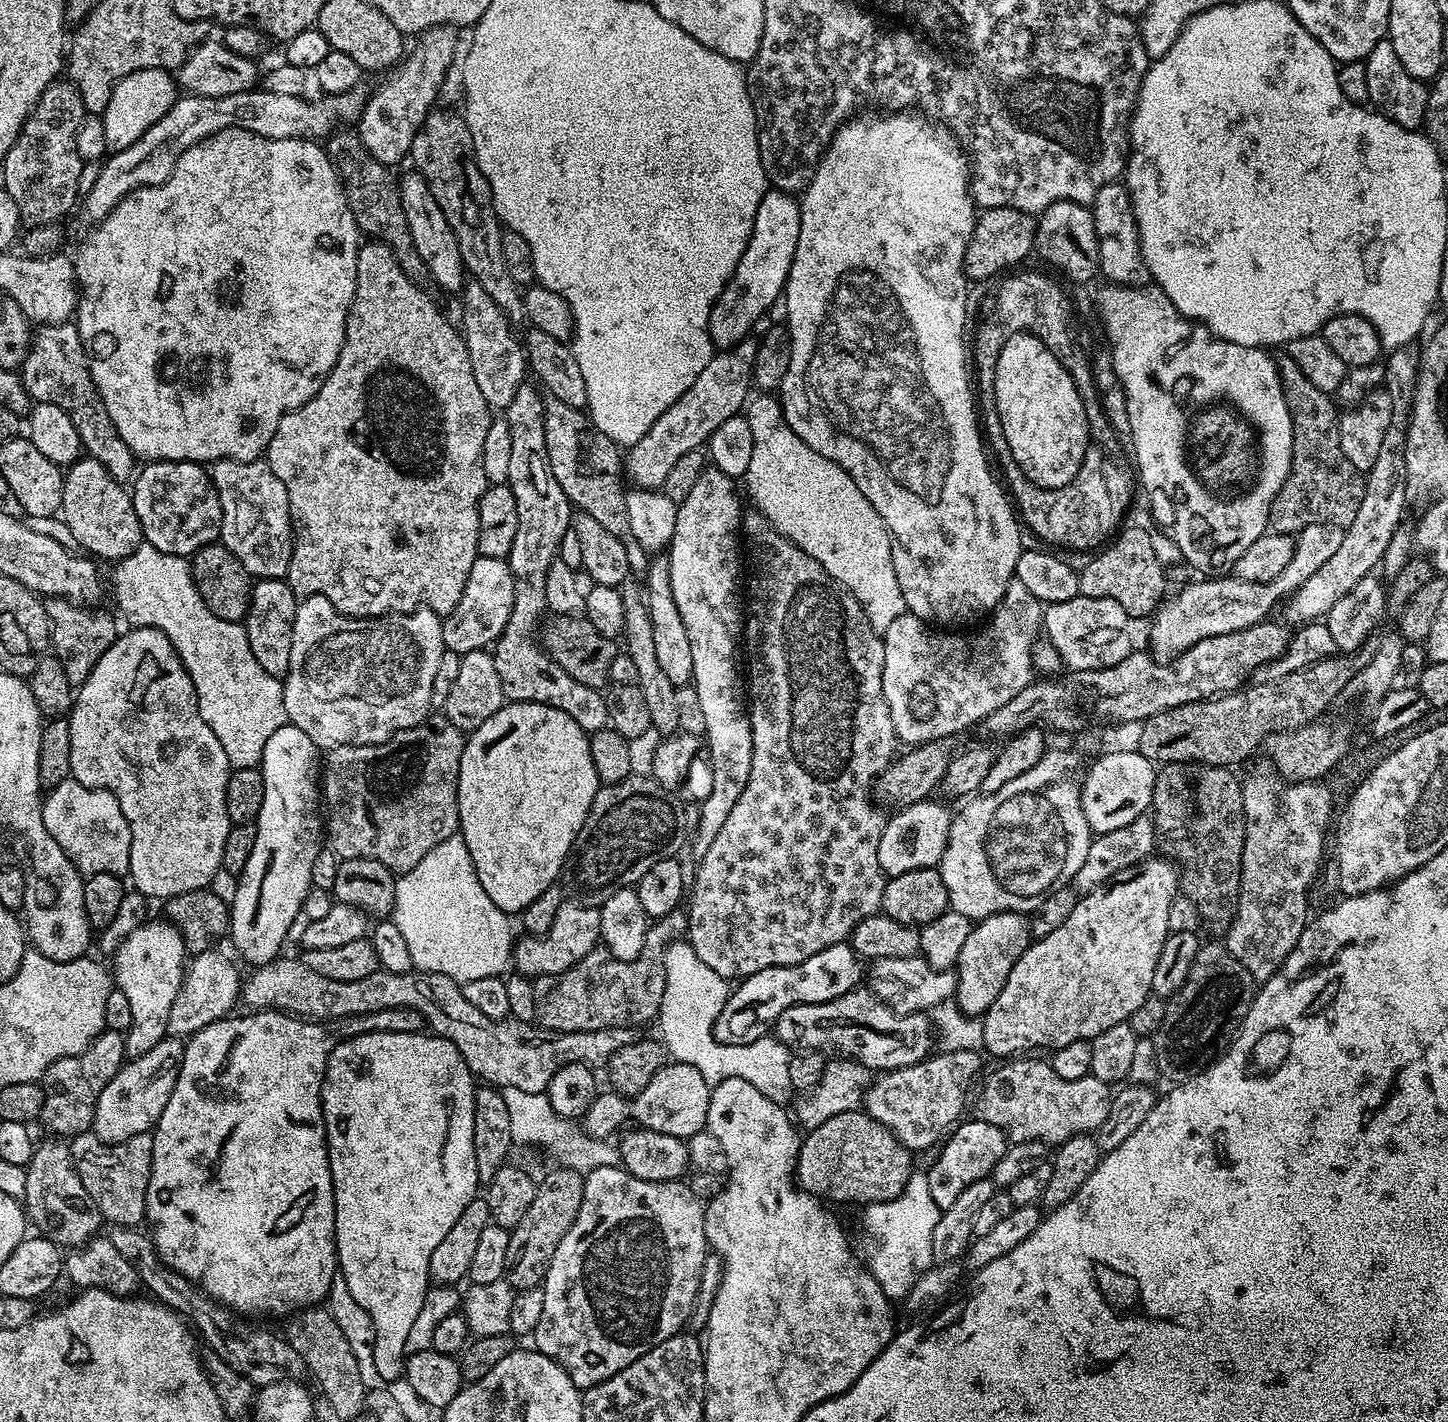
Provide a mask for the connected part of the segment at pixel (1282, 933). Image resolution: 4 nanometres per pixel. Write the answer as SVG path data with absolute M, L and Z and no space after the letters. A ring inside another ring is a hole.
M1267 771L1252 772L1248 777L1245 775L1242 780L1244 789L1244 849L1242 850L1241 890L1238 894L1236 916L1233 918L1233 922L1226 933L1226 946L1230 950L1230 954L1234 954L1234 958L1238 958L1238 962L1242 962L1242 966L1246 966L1246 970L1251 974L1253 981L1256 982L1270 979L1279 970L1282 962L1286 962L1290 950L1294 950L1294 946L1299 942L1300 936L1305 930L1310 919L1310 913L1308 913L1308 891L1311 890L1312 883L1315 882L1316 875L1320 872L1320 863L1324 860L1324 839L1327 836L1329 839L1330 825L1334 820L1334 812L1332 816L1332 792L1327 788L1327 783L1319 780L1293 782L1284 779L1283 776L1275 771Z

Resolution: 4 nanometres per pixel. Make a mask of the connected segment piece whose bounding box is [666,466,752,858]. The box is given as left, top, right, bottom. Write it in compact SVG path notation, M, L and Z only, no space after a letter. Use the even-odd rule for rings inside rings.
M708 466L705 467L703 474L698 478L698 482L694 482L690 494L686 494L686 498L678 505L677 524L674 526L673 538L666 548L668 565L670 566L670 586L672 587L672 597L674 602L678 602L678 614L682 614L682 622L686 622L686 634L690 634L690 655L694 658L694 670L692 671L692 684L698 692L698 699L702 702L703 717L706 718L706 728L704 736L708 740L706 751L708 759L712 761L712 785L708 787L708 797L699 801L700 817L696 820L696 833L691 833L690 844L692 840L693 857L699 858L706 854L706 850L710 850L710 846L714 843L714 838L718 838L718 830L722 830L726 818L730 814L730 810L734 810L734 802L738 802L738 798L742 798L742 790L746 790L746 782L750 778L750 766L752 765L752 727L750 726L750 718L748 717L748 709L746 707L746 692L742 687L742 668L736 665L736 647L739 646L740 640L742 644L742 629L746 624L746 612L740 609L740 596L742 600L742 548L738 543L738 533L742 528L742 511L740 512L740 500L736 497L737 481L728 477L719 469Z

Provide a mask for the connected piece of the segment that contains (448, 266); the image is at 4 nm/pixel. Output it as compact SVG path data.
M409 170L398 180L402 210L406 210L406 222L410 225L410 235L414 238L414 247L426 266L431 283L436 283L444 292L459 293L466 283L466 273L462 262L462 250L458 250L458 238L454 238L454 230L450 230L450 222L446 222L446 214L434 202L434 194L430 194L430 186L426 186L426 178L415 170Z

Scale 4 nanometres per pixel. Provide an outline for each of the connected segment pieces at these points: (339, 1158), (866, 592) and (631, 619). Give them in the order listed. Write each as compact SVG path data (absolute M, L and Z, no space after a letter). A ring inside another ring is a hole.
M368 1032L365 1036L354 1037L353 1040L345 1038L340 1041L340 1044L332 1052L332 1057L328 1060L328 1075L324 1078L324 1094L322 1097L324 1105L324 1136L328 1139L328 1161L330 1162L330 1174L332 1175L332 1185L334 1186L334 1202L336 1203L336 1259L338 1261L338 1272L339 1275L344 1276L347 1285L350 1286L350 1293L355 1301L373 1319L373 1366L378 1370L381 1381L384 1382L400 1382L404 1380L404 1364L407 1353L406 1338L409 1337L409 1331L421 1311L423 1299L426 1298L430 1287L430 1277L428 1275L430 1254L434 1254L434 1250L438 1247L438 1242L442 1242L442 1238L446 1238L446 1233L450 1231L450 1226L454 1226L454 1222L458 1222L458 1214L462 1214L462 1210L466 1210L466 1206L470 1206L470 1202L477 1199L478 1192L476 1192L476 1188L481 1187L480 1179L478 1178L478 1166L474 1158L474 1098L478 1087L477 1081L474 1079L471 1070L466 1066L462 1054L458 1054L458 1050L452 1047L451 1042L435 1034L427 1035L423 1036L420 1032Z
M756 394L746 405L746 415L753 434L753 454L746 475L751 507L759 512L776 531L793 540L810 558L814 558L831 575L832 579L853 596L864 611L864 619L873 630L883 630L894 618L905 615L902 590L898 586L898 574L894 574L892 538L882 522L878 510L866 502L866 494L854 486L854 478L830 458L822 458L818 450L810 450L784 417L779 399L772 394Z
M632 578L625 580L619 589L622 594L622 606L626 610L622 648L630 658L630 662L634 662L636 683L642 690L642 698L646 698L646 706L650 710L650 722L660 731L661 737L667 738L673 735L679 726L678 705L675 698L677 685L672 684L670 678L666 678L658 662L658 649L654 647L654 626L650 622L645 589Z

